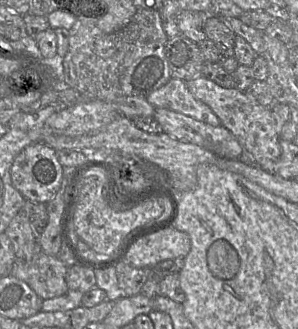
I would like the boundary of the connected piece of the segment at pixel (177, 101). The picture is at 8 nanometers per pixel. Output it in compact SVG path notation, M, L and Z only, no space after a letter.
M171 78L165 85L150 93L146 100L155 108L176 111L214 127L221 126L220 119L209 106L192 95L186 83L178 78Z

